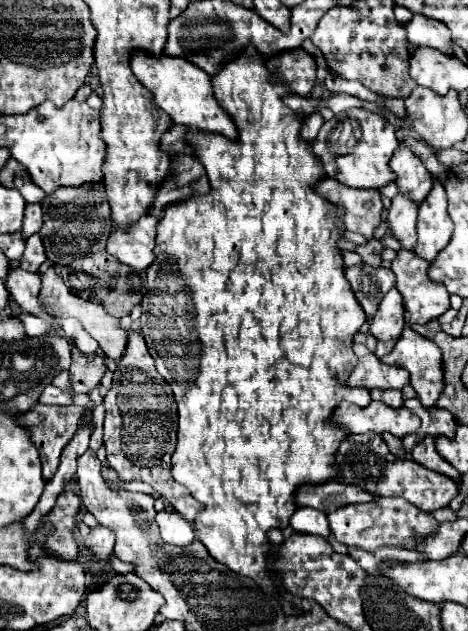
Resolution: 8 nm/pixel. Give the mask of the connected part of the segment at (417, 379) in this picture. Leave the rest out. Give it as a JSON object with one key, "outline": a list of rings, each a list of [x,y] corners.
{"outline":[[[404,327],[404,333],[398,339],[394,351],[384,355],[382,363],[404,367],[410,373],[410,385],[418,393],[418,399],[422,401],[422,405],[428,407],[428,409],[436,405],[436,401],[438,401],[438,397],[440,397],[440,393],[444,389],[444,371],[442,371],[442,351],[434,341],[422,337],[420,333],[416,333],[410,327]]]}

